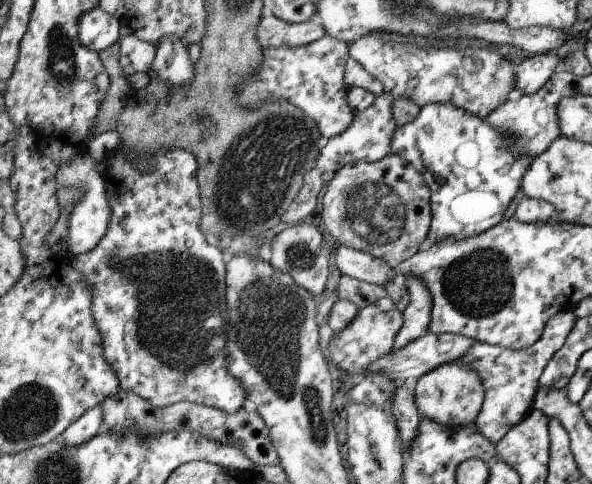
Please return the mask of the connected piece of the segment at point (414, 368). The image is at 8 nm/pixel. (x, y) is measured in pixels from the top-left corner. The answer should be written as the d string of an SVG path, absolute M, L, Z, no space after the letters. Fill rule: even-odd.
M429 330L426 336L420 336L418 340L414 340L408 347L402 348L401 351L396 350L396 352L394 352L392 350L386 354L386 356L382 356L381 359L378 359L377 362L366 371L366 374L374 372L374 370L386 372L386 374L392 377L398 384L406 385L416 382L418 378L422 378L423 374L428 374L428 372L436 370L436 368L442 366L442 364L448 364L449 362L460 359L474 344L476 344L476 340L472 340L472 338L453 334L434 334Z

